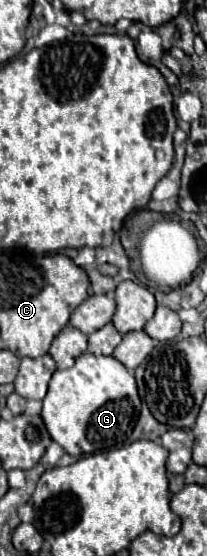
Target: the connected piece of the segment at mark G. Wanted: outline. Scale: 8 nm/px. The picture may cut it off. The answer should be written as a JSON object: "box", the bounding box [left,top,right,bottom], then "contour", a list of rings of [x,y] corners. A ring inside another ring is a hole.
{"box":[42,353,141,455],"contour":[[[82,353],[70,369],[58,369],[44,397],[42,419],[50,437],[68,455],[86,455],[124,445],[130,437],[141,410],[134,375],[114,357]]]}

